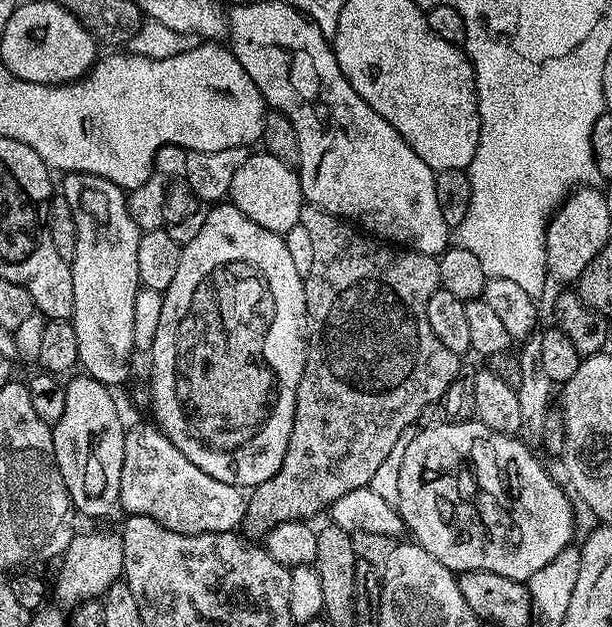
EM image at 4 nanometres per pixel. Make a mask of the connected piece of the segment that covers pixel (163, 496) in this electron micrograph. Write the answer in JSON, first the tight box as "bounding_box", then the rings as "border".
{"bounding_box":[119,423,247,534],"border":[[[156,423],[129,424],[125,429],[123,446],[123,470],[119,482],[119,504],[130,516],[155,518],[159,526],[175,530],[179,534],[207,534],[208,532],[232,532],[242,527],[247,507],[247,496],[240,488],[203,474],[195,462],[187,462],[183,454],[161,433]]]}

